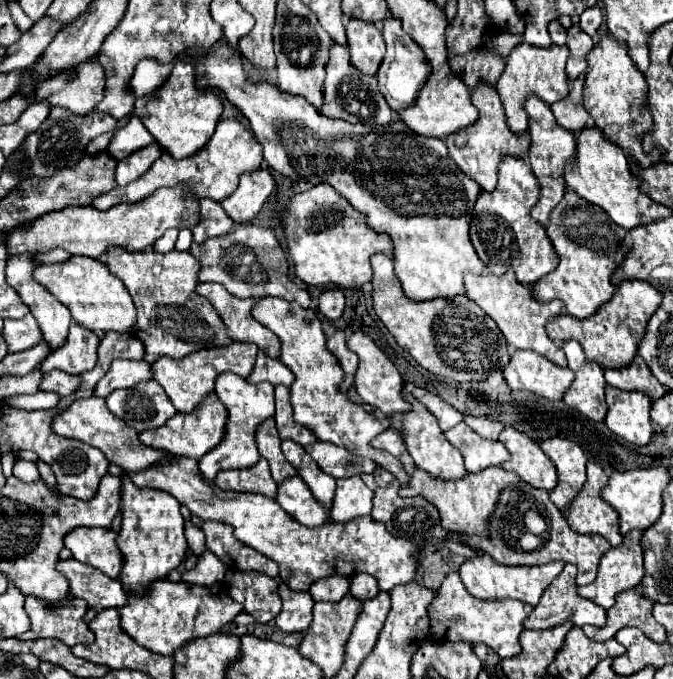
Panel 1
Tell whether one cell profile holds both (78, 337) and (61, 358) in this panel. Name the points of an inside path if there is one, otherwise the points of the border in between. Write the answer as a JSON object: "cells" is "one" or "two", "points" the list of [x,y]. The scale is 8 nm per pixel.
{"cells":"one","points":[[71,348]]}

